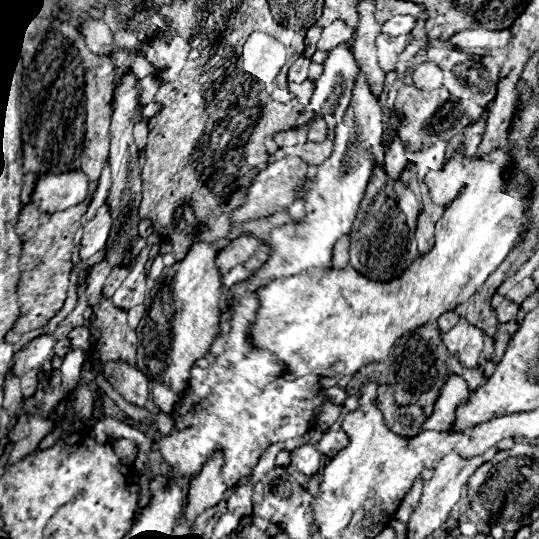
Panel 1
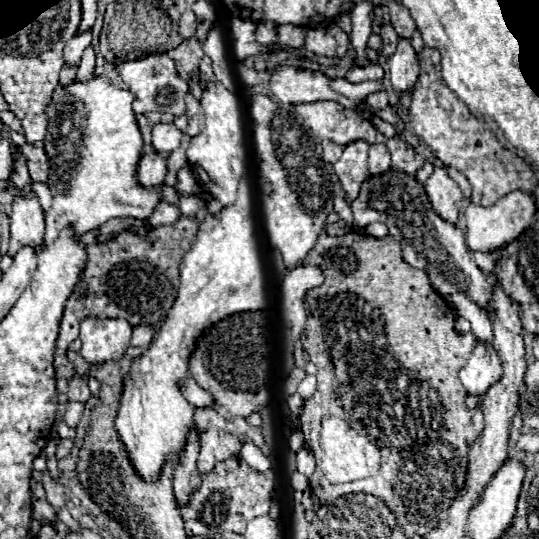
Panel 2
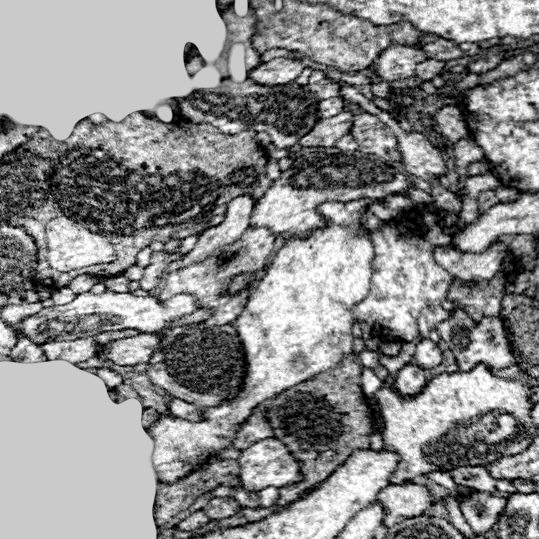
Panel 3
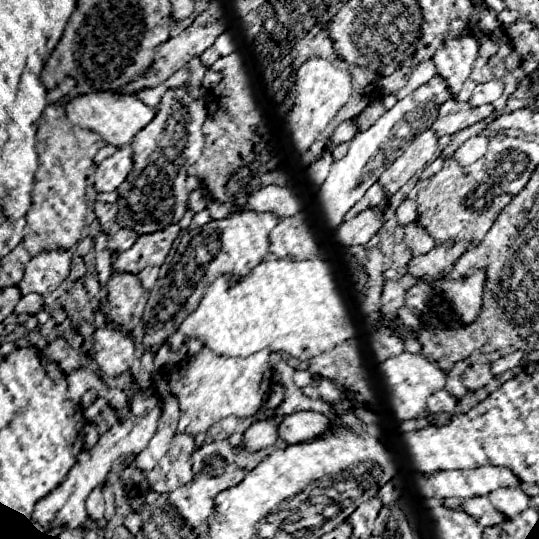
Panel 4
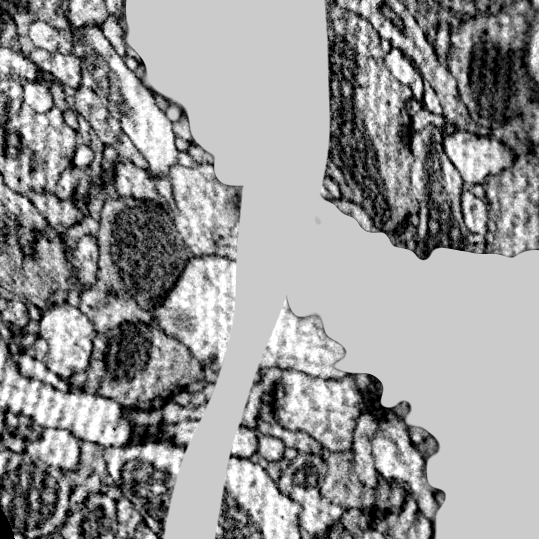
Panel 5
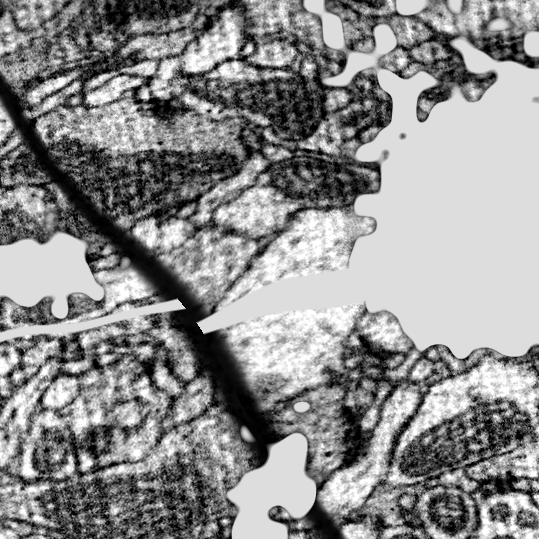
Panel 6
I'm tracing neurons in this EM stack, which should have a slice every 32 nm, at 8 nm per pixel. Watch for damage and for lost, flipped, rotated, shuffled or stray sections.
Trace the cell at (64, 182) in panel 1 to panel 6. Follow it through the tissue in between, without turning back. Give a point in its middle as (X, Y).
(222, 41)

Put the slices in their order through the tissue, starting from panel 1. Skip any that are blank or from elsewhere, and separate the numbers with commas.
1, 2, 3, 4, 5, 6

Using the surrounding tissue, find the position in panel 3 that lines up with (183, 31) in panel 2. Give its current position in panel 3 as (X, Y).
(512, 293)

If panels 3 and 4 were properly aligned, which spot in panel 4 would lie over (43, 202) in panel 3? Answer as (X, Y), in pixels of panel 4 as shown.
(297, 40)

